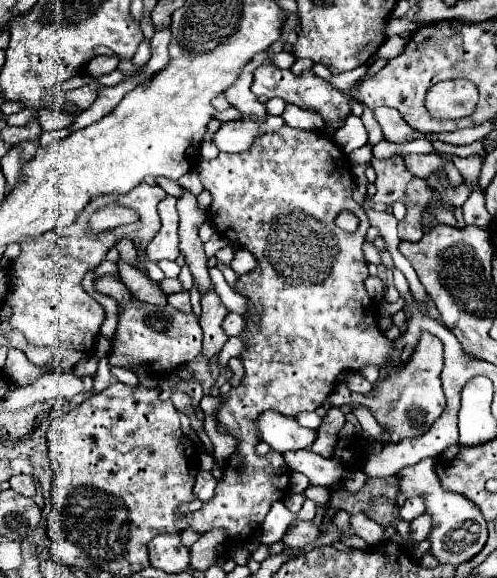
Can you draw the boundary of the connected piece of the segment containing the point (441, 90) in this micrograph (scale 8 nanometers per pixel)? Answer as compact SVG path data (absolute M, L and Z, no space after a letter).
M465 79L437 83L427 93L427 109L437 119L465 117L475 111L475 105L477 105L477 89L471 81Z

